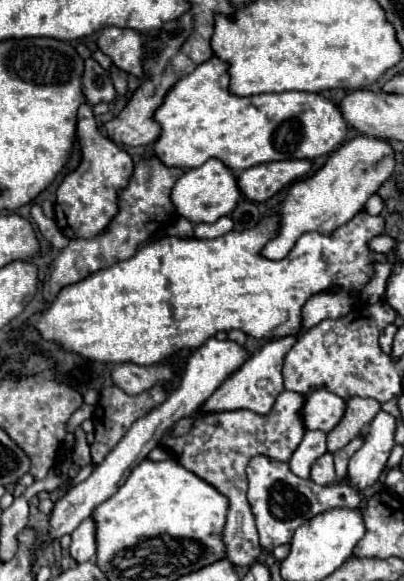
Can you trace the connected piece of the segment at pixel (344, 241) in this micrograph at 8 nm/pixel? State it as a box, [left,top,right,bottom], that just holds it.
[29,210,387,366]

